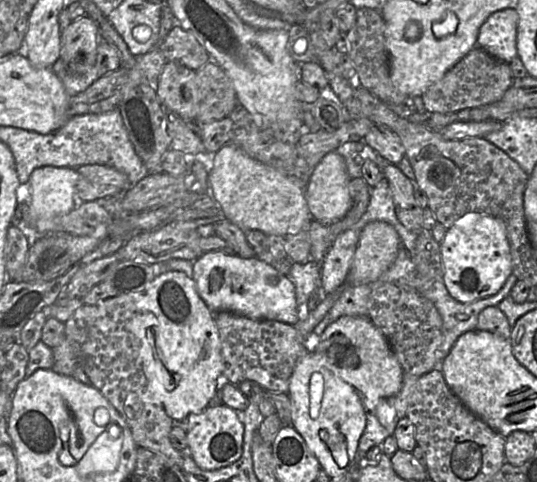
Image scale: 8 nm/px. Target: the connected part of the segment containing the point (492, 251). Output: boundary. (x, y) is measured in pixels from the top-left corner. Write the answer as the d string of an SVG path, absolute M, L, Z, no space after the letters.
M478 212L463 215L446 230L440 249L444 284L449 294L461 303L496 294L513 272L506 226L498 216Z

